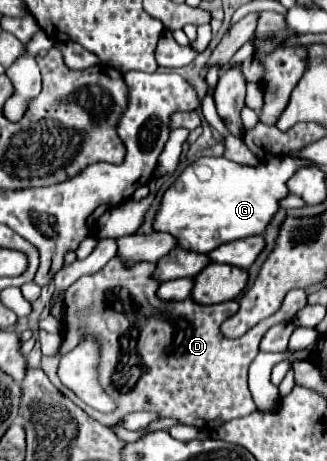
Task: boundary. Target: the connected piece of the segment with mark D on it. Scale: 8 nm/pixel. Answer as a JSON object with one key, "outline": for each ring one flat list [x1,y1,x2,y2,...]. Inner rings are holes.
{"outline":[[113,257,101,271,77,279,65,295,65,325,59,353,53,357,43,357,41,369,49,381,55,381,55,387,67,393,75,405,83,407,93,419,107,427,117,425,127,413,135,411,157,413,159,419,177,419,183,425,193,425,203,431,215,431,231,419,247,417,255,407,247,387,247,371,259,353,259,341,269,327,283,321,293,321,297,311,307,305,307,293,303,289,291,289,275,315,267,317,263,323,257,323,239,339,225,339,219,331,228,310,228,306,223,304,231,304,232,314,238,311,237,300,217,305,197,305,191,299,161,303,155,295,159,283,151,277,153,269,155,265,135,265,127,269,117,257],[85,335,99,341,99,383,117,403,117,409,111,413,101,413,89,405,83,405,83,401,61,385,57,377,59,355,75,349]]}

